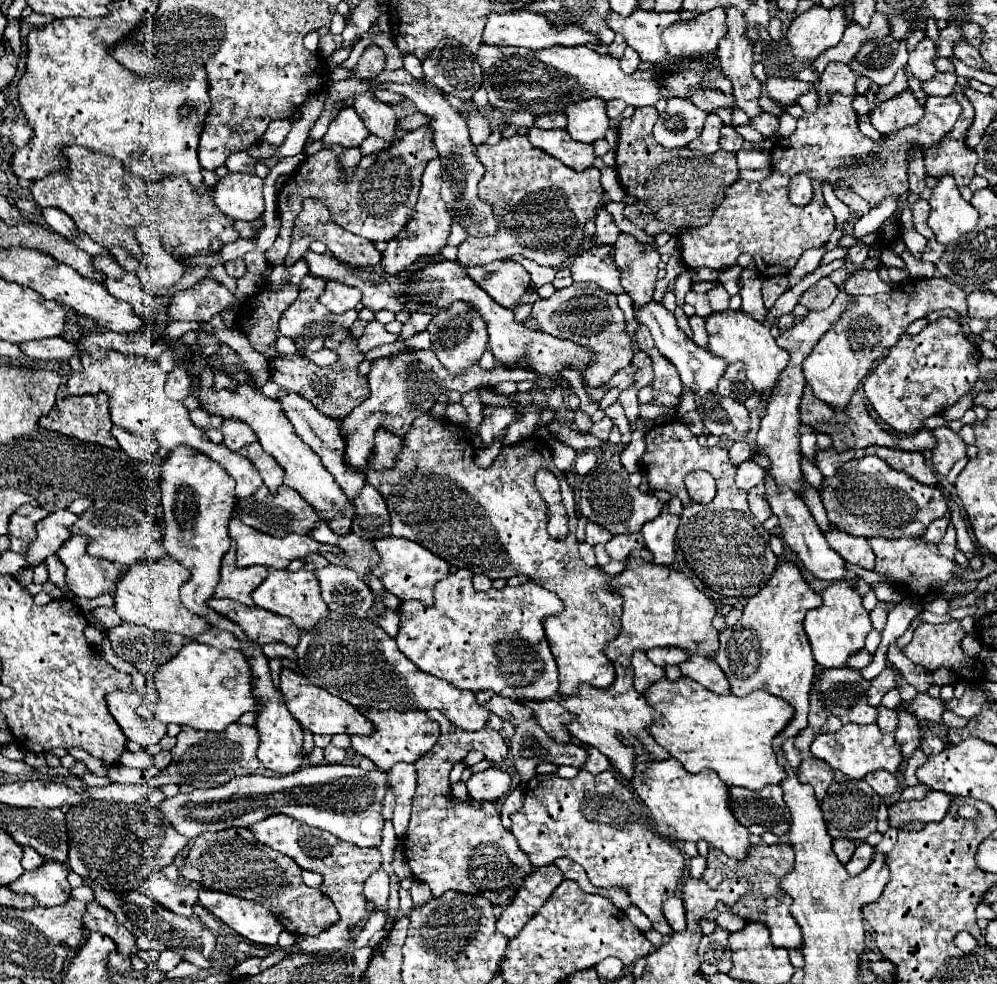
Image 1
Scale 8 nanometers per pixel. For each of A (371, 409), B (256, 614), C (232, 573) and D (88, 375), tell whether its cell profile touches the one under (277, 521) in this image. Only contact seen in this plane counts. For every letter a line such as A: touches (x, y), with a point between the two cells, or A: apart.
A: apart
B: apart
C: apart
D: touches (251, 494)

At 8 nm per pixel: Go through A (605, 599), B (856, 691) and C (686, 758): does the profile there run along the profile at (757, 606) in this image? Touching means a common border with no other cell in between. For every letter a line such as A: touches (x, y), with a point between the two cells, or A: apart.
A: apart
B: touches (814, 677)
C: touches (782, 727)

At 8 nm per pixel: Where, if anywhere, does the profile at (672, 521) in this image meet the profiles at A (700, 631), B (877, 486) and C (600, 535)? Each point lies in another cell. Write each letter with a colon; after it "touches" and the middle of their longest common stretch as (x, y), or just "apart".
A: touches (660, 564)
B: apart
C: apart

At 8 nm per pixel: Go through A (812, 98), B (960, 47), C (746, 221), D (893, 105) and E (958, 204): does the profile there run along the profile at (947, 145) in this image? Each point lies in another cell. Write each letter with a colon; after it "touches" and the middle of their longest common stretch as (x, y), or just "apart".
A: apart
B: apart
C: touches (952, 125)
D: apart
E: touches (952, 177)

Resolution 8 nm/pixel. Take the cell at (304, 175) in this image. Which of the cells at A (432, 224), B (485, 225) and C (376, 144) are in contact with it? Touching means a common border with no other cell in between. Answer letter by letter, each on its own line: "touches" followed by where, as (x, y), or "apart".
A: touches (416, 201)
B: touches (433, 140)
C: touches (375, 152)

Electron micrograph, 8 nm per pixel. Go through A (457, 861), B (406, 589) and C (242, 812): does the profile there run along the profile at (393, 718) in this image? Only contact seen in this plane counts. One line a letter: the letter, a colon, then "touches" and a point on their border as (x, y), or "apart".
A: touches (434, 745)
B: apart
C: touches (381, 770)

